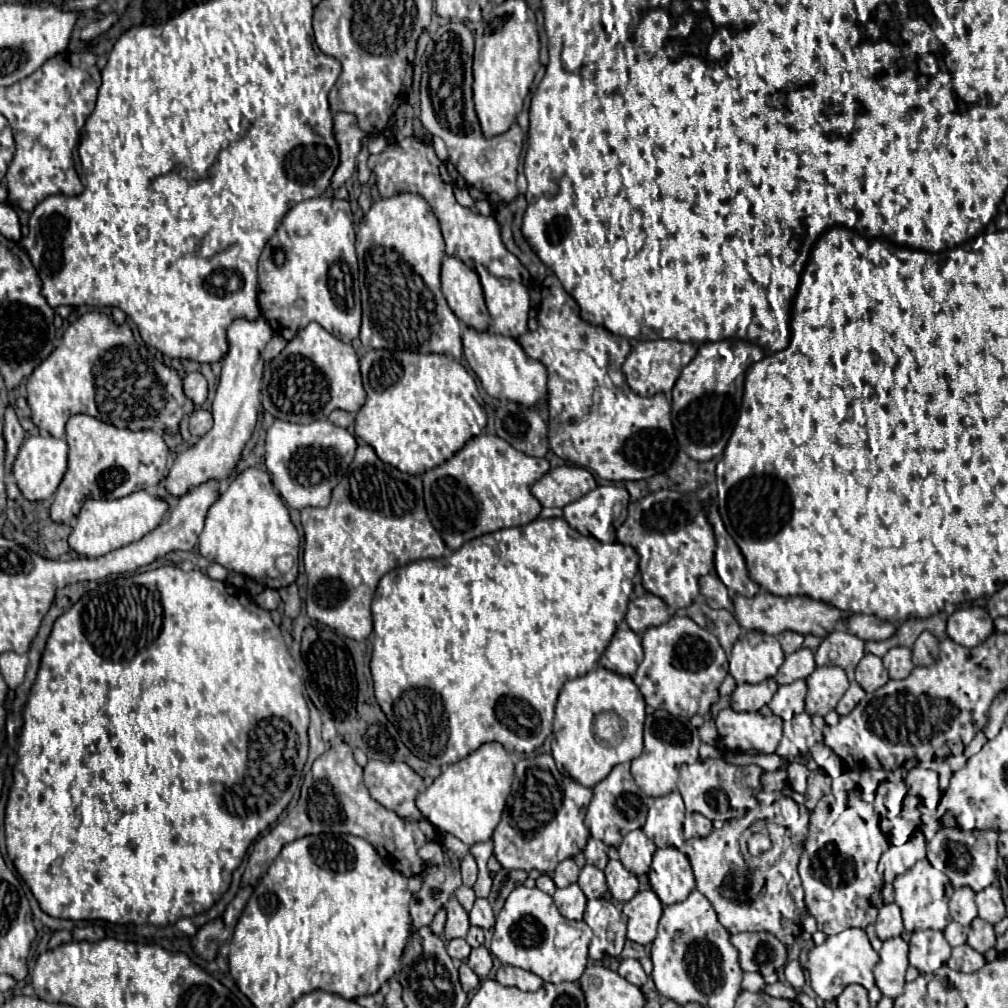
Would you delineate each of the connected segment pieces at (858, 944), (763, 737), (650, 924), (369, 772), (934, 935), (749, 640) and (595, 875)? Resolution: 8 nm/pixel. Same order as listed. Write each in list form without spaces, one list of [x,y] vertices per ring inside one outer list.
[[[846,929],[838,935],[828,937],[822,945],[810,949],[808,953],[808,971],[810,971],[810,985],[814,989],[814,993],[824,999],[824,1001],[832,1001],[836,999],[850,983],[858,983],[864,985],[866,989],[874,987],[874,967],[878,963],[878,953],[872,949],[866,933],[862,929]]]
[[[722,709],[716,715],[718,745],[728,751],[758,751],[770,755],[782,739],[782,719],[776,715],[762,717],[760,713],[736,713]]]
[[[640,891],[622,909],[626,917],[628,939],[640,945],[648,945],[656,937],[656,927],[662,917],[662,903],[654,891]]]
[[[370,759],[364,767],[364,783],[370,797],[386,809],[396,811],[408,821],[422,817],[414,799],[426,787],[422,777],[406,763],[384,763]]]
[[[926,929],[912,933],[910,939],[910,965],[920,973],[934,973],[950,959],[950,945],[942,931]]]
[[[744,631],[730,655],[730,675],[736,681],[760,683],[776,675],[784,663],[784,651],[776,637],[762,631]]]
[[[586,865],[586,867],[580,869],[578,885],[580,885],[580,889],[584,891],[584,895],[588,899],[598,899],[598,897],[602,897],[608,891],[604,873],[600,869],[592,867],[592,865]]]

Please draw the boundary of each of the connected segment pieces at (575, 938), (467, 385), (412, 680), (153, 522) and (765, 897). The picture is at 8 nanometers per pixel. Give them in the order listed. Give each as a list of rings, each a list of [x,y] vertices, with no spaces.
[[[520,885],[508,895],[504,907],[500,909],[494,925],[490,953],[502,965],[532,971],[550,983],[578,981],[586,969],[590,939],[592,931],[584,923],[574,923],[562,917],[550,895],[538,887],[528,889]]]
[[[370,349],[360,359],[360,371],[368,397],[356,415],[356,435],[402,473],[424,475],[482,433],[474,411],[474,379],[452,357]]]
[[[534,519],[522,527],[500,529],[494,533],[480,535],[472,541],[466,541],[460,549],[456,549],[448,557],[440,559],[422,559],[412,561],[408,565],[396,567],[380,579],[372,601],[372,615],[374,615],[374,651],[370,659],[372,679],[374,679],[374,693],[376,701],[386,713],[388,721],[400,731],[402,741],[406,747],[420,759],[432,765],[450,765],[480,745],[498,741],[506,747],[506,751],[516,753],[532,753],[538,749],[544,739],[552,733],[552,719],[554,719],[554,705],[562,685],[570,679],[582,677],[594,669],[600,655],[608,647],[618,623],[626,615],[626,605],[632,593],[632,579],[638,571],[640,555],[622,543],[600,543],[594,537],[584,537],[574,531],[564,519]]]
[[[134,491],[122,499],[106,501],[106,499],[88,499],[78,515],[78,523],[70,533],[70,547],[84,557],[102,557],[118,547],[130,545],[142,539],[146,533],[156,529],[164,515],[168,513],[168,503],[158,495],[150,495],[146,491]]]
[[[790,797],[773,803],[773,828],[770,838],[777,840],[777,849],[780,847],[780,850],[784,835],[787,838],[780,859],[776,857],[774,845],[759,857],[754,857],[748,852],[747,844],[738,845],[740,831],[748,827],[742,825],[742,822],[754,821],[756,812],[757,807],[748,811],[742,818],[729,820],[728,823],[724,823],[722,829],[714,829],[708,837],[688,839],[682,851],[688,855],[692,863],[696,889],[702,895],[706,895],[706,899],[712,903],[720,925],[730,935],[742,931],[768,931],[774,937],[778,937],[784,945],[792,945],[802,933],[802,917],[806,913],[804,891],[798,873],[798,859],[808,835],[810,812]]]

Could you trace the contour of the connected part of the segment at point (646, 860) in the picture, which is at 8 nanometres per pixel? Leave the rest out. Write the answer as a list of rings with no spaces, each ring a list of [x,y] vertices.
[[[640,829],[630,831],[630,833],[624,837],[624,841],[622,841],[620,849],[618,849],[618,853],[620,853],[620,863],[622,863],[630,873],[634,873],[634,875],[638,875],[638,877],[650,871],[650,863],[652,863],[654,851],[656,851],[656,845],[654,845]]]

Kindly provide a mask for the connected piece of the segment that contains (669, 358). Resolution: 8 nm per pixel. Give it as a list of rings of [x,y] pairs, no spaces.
[[[656,339],[656,341],[640,341],[630,355],[626,357],[622,371],[626,375],[628,385],[642,397],[652,397],[656,393],[670,393],[674,387],[680,371],[694,359],[696,345],[694,343],[682,343],[676,339]]]

